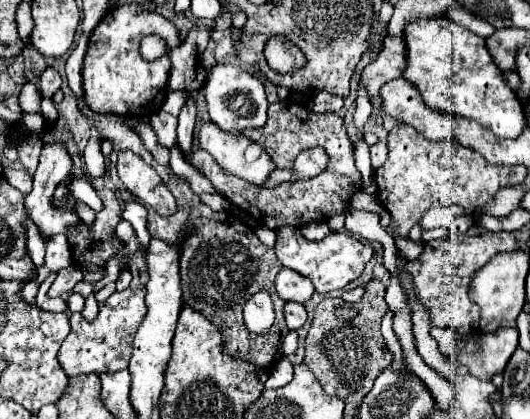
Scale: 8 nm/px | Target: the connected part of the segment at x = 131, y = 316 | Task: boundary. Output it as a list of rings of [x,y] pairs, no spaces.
[[[147,249],[137,251],[131,257],[131,275],[133,281],[129,289],[123,293],[113,293],[107,301],[99,303],[99,315],[93,323],[85,321],[79,313],[71,313],[71,333],[65,337],[61,349],[59,349],[59,363],[63,371],[73,377],[73,375],[83,375],[83,373],[105,373],[105,371],[117,371],[125,369],[131,357],[131,345],[133,337],[137,333],[137,327],[141,325],[147,307],[145,307],[145,285],[149,281],[147,273]]]

